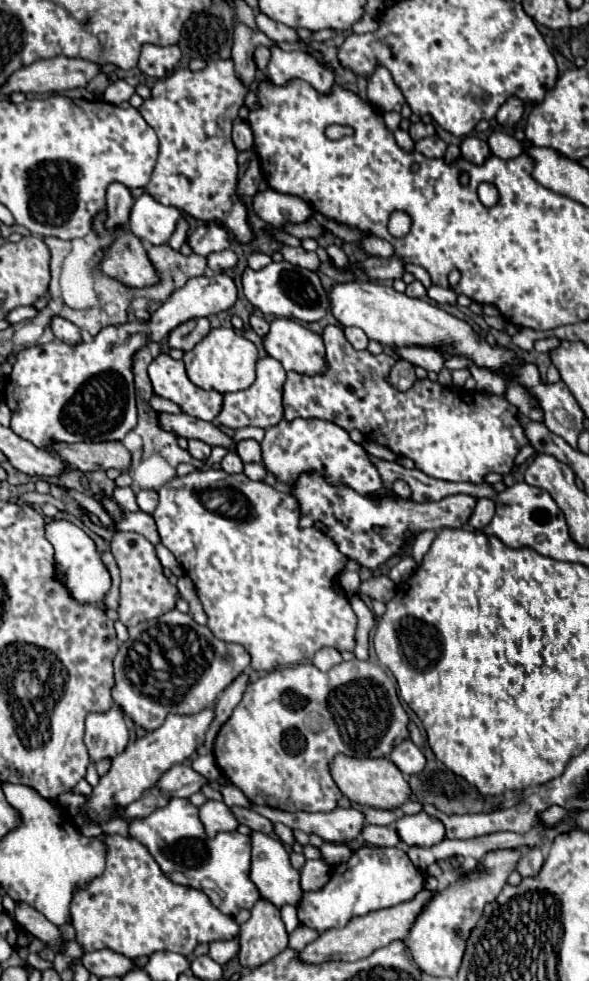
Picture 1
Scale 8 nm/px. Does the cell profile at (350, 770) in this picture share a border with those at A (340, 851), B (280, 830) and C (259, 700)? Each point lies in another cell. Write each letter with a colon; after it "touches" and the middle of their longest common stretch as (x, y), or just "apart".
A: apart
B: apart
C: touches (350, 756)

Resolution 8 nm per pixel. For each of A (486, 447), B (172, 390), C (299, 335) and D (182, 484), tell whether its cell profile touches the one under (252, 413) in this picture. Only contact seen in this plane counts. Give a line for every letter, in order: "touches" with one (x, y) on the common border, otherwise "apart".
A: touches (281, 396)
B: touches (219, 409)
C: touches (279, 361)
D: apart

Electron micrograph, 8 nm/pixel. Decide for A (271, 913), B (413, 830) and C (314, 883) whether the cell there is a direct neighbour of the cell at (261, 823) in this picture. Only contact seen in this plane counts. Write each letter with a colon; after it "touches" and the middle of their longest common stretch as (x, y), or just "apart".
A: apart
B: apart
C: apart

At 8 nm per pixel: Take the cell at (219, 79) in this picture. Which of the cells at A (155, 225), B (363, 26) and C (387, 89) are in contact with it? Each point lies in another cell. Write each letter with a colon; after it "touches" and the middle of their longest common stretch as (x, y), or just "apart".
A: touches (161, 202)
B: apart
C: apart

